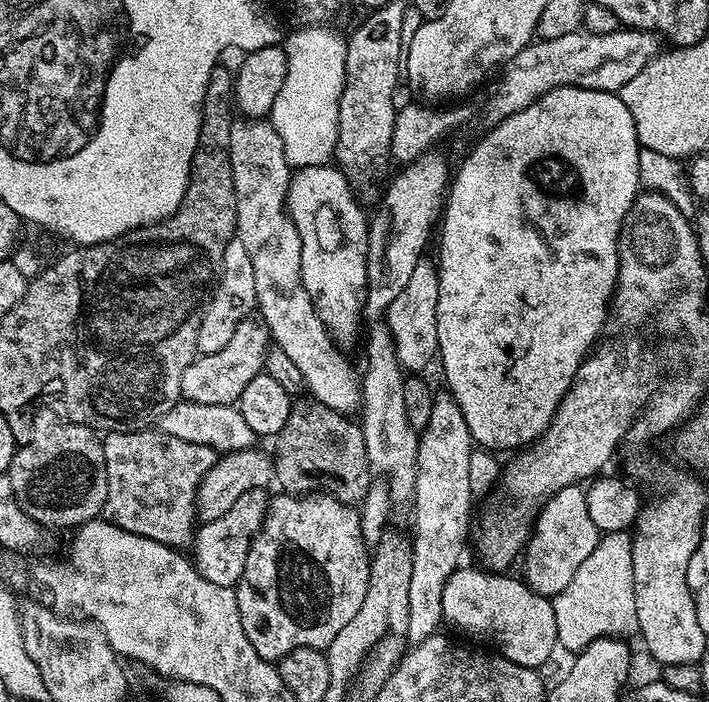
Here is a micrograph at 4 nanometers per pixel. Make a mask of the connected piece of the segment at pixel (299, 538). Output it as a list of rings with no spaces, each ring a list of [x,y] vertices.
[[[323,494],[273,495],[260,533],[252,539],[246,554],[242,578],[234,586],[242,630],[246,630],[250,646],[254,646],[261,658],[273,662],[302,646],[327,649],[328,644],[334,642],[334,634],[338,634],[354,614],[358,614],[358,606],[362,606],[362,598],[366,598],[369,559],[360,513],[355,507]]]

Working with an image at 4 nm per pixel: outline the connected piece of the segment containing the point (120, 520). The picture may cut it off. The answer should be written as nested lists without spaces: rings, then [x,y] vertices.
[[[159,430],[138,432],[109,431],[103,437],[104,457],[106,458],[106,502],[102,513],[109,524],[117,524],[122,530],[150,538],[168,548],[184,550],[194,540],[194,529],[198,524],[196,514],[196,491],[206,478],[210,466],[218,454],[210,446],[198,446],[194,442],[182,442]]]

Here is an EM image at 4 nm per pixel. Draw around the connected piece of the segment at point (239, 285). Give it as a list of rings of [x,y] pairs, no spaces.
[[[238,239],[228,241],[226,250],[222,254],[222,262],[218,269],[218,279],[209,295],[208,303],[204,306],[202,322],[198,326],[198,342],[196,351],[201,356],[215,354],[217,350],[222,350],[230,338],[234,338],[234,330],[238,330],[238,322],[249,319],[256,312],[256,295],[254,294],[254,266],[250,262],[250,253],[246,250],[246,245]]]

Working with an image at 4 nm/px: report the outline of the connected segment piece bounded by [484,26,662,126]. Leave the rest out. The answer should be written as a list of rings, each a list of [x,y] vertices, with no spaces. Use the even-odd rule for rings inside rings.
[[[617,27],[610,34],[594,34],[577,30],[562,34],[562,38],[537,39],[525,46],[516,55],[515,61],[503,69],[504,77],[496,93],[488,100],[484,116],[489,125],[495,126],[501,120],[510,118],[535,100],[540,100],[555,88],[585,88],[595,92],[619,93],[620,89],[646,67],[651,60],[661,55],[661,37],[654,32],[639,32],[637,28]]]

